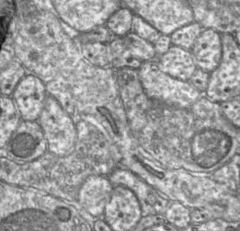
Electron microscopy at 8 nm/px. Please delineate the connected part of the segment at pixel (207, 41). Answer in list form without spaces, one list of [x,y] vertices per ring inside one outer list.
[[[203,29],[191,52],[198,69],[211,73],[221,62],[221,34],[213,29]]]

